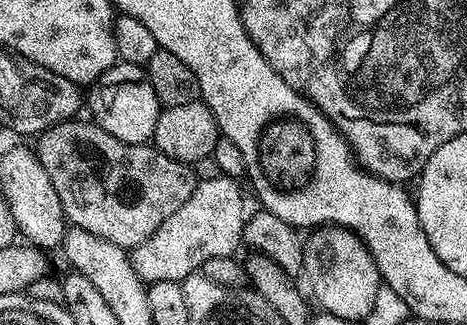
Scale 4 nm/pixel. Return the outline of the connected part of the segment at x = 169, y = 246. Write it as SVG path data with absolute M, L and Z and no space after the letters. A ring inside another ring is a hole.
M221 176L220 178L208 178L207 180L198 180L189 196L188 202L172 214L172 218L167 218L140 246L136 246L130 253L129 258L134 264L134 270L141 280L147 285L156 282L168 282L169 280L184 281L189 276L195 275L212 258L224 258L225 256L234 256L238 247L243 247L242 230L244 227L244 211L242 212L242 188L237 179L233 176Z

